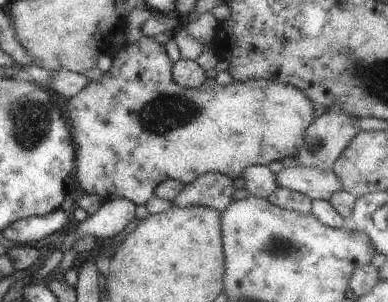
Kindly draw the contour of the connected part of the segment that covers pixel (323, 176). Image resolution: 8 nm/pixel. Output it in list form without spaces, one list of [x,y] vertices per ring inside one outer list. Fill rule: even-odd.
[[[283,167],[280,172],[274,174],[274,177],[279,187],[300,192],[310,199],[327,201],[334,192],[343,189],[332,169]]]

